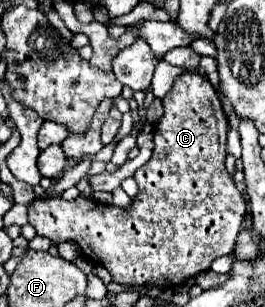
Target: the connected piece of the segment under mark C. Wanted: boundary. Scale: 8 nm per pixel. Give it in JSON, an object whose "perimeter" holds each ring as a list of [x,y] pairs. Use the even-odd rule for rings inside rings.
{"perimeter":[[[197,71],[181,73],[163,97],[163,109],[165,113],[153,129],[153,155],[133,175],[139,185],[139,195],[133,199],[131,207],[121,209],[83,197],[77,197],[75,201],[65,201],[61,197],[35,199],[29,205],[29,223],[37,229],[37,235],[51,239],[55,245],[61,241],[75,241],[91,263],[103,265],[113,275],[115,283],[177,289],[187,279],[207,271],[213,259],[233,253],[247,207],[231,175],[225,171],[229,123],[221,99],[209,79]]]}

